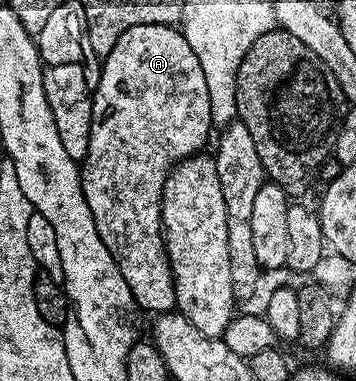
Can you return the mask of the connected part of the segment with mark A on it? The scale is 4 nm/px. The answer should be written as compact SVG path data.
M153 23L152 25L132 25L112 45L112 53L104 56L104 62L97 76L96 86L92 91L92 129L88 141L88 153L81 160L80 170L82 172L82 188L84 197L88 201L88 209L92 209L92 221L96 221L96 230L100 232L100 241L108 245L108 253L120 265L120 273L124 273L124 281L128 281L128 289L132 289L132 297L143 312L165 313L175 310L178 298L174 292L174 275L170 272L170 258L166 252L166 241L162 229L162 190L166 184L166 178L171 171L190 156L199 154L210 135L212 124L210 121L210 102L208 101L208 81L204 81L204 69L200 69L200 57L192 53L192 45L182 36L177 26L169 23Z

